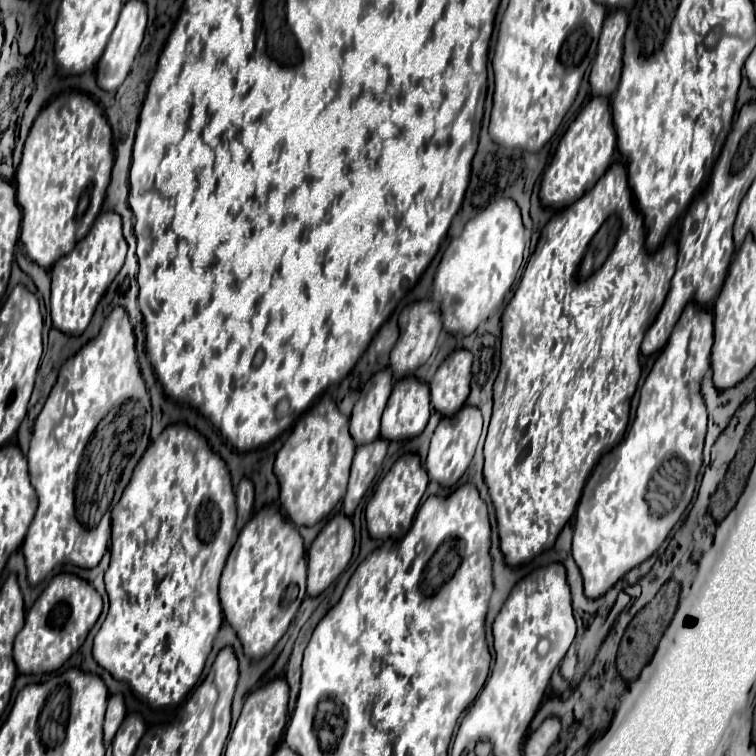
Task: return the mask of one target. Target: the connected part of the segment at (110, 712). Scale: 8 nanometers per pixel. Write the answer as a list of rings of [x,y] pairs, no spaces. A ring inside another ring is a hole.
[[[111,694],[109,696],[109,704],[107,704],[107,712],[105,712],[105,724],[103,724],[103,730],[105,730],[105,744],[111,744],[119,724],[123,722],[125,718],[125,702],[123,702],[123,696],[121,694]]]

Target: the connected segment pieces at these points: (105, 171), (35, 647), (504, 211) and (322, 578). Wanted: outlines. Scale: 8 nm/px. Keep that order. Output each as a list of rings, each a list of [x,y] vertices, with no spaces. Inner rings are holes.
[[[65,92],[35,118],[15,174],[21,206],[21,242],[33,262],[49,270],[93,226],[109,186],[113,134],[101,108],[83,92]]]
[[[57,574],[27,612],[27,622],[15,638],[13,660],[21,674],[41,674],[61,668],[67,658],[81,648],[89,630],[103,610],[101,596],[83,578],[75,574]]]
[[[511,198],[491,202],[465,224],[461,236],[449,242],[433,280],[431,298],[439,302],[447,332],[469,334],[501,306],[523,264],[523,248],[525,226],[519,206]]]
[[[343,512],[335,514],[323,530],[313,540],[307,560],[309,560],[309,576],[307,576],[307,594],[321,594],[349,564],[353,554],[353,524],[351,518]]]

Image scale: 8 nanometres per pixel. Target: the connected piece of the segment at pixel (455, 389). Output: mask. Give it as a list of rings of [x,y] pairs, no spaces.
[[[453,350],[431,380],[431,404],[443,416],[453,416],[469,396],[471,384],[471,362],[469,350]]]

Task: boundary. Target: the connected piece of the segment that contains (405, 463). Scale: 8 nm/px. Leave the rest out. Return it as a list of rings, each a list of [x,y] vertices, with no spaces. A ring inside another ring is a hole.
[[[403,454],[391,466],[391,470],[385,474],[385,478],[377,484],[375,494],[371,496],[371,500],[365,508],[365,518],[367,518],[367,528],[369,528],[371,538],[379,538],[379,540],[403,538],[413,522],[415,510],[423,498],[427,482],[429,482],[429,476],[427,476],[425,468],[421,466],[419,456],[417,454]]]

